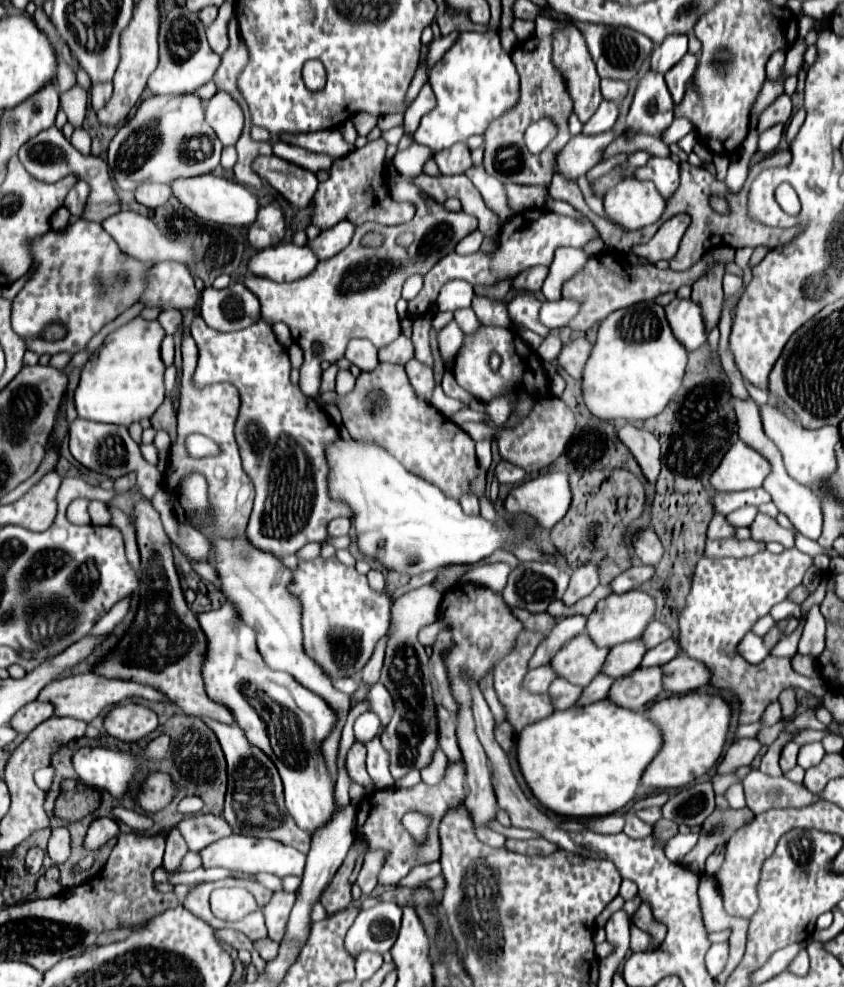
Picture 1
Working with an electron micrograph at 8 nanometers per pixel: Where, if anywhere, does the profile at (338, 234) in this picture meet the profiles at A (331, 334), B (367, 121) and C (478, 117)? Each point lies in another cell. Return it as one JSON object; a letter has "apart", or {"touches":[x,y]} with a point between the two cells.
{"A":{"touches":[343,249]},"B":"apart","C":"apart"}

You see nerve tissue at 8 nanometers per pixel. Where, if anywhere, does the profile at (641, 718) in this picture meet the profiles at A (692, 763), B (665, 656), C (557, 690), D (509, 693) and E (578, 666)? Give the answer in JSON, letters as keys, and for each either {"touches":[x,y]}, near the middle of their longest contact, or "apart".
{"A":{"touches":[659,751]},"B":"apart","C":{"touches":[566,709]},"D":{"touches":[536,721]},"E":"apart"}

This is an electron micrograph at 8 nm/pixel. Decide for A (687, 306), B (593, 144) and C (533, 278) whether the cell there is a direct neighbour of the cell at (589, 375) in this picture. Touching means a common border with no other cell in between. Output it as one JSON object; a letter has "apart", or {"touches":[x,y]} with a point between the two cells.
{"A":{"touches":[673,333]},"B":"apart","C":"apart"}

